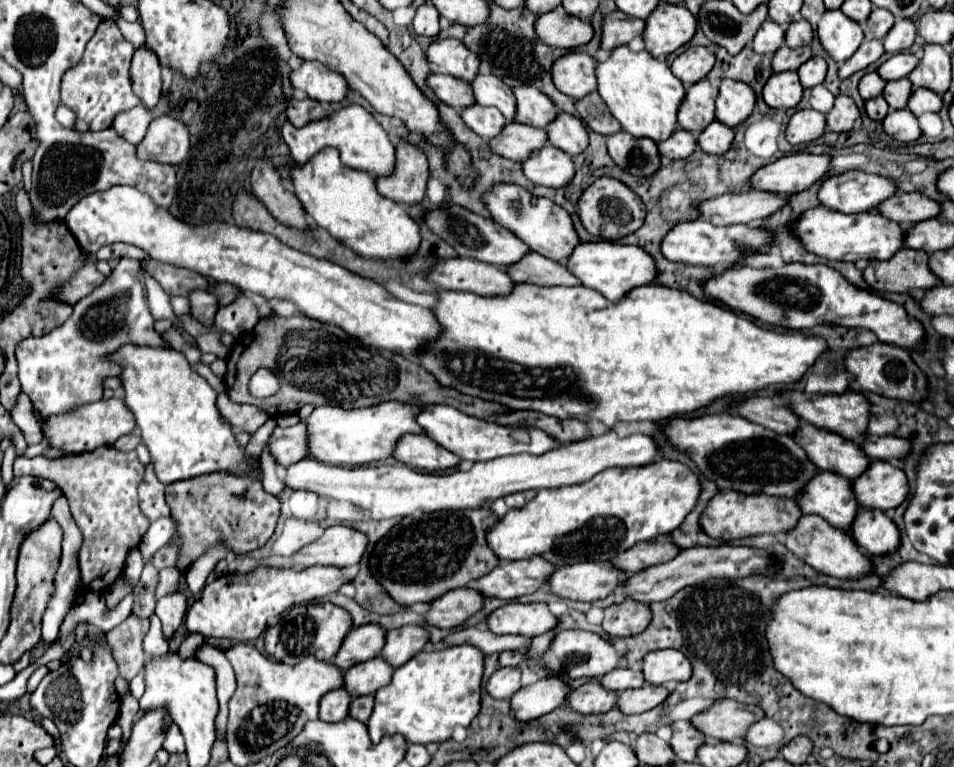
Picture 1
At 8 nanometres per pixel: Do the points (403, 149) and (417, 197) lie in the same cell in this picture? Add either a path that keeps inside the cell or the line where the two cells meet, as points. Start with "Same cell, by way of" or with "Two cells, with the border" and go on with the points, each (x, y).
Same cell, by way of (417, 181)

